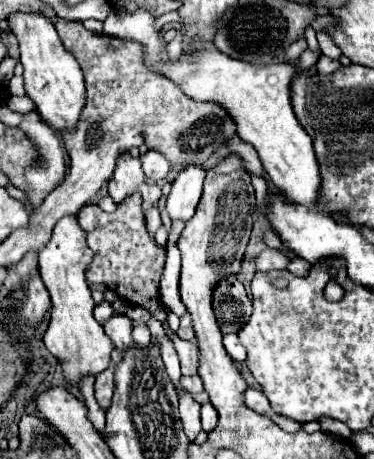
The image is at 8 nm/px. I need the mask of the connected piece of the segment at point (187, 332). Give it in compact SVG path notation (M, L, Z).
M188 311L180 317L180 329L176 331L176 335L178 335L180 339L194 341L194 329L192 329L192 323L190 323L190 313L188 313Z

